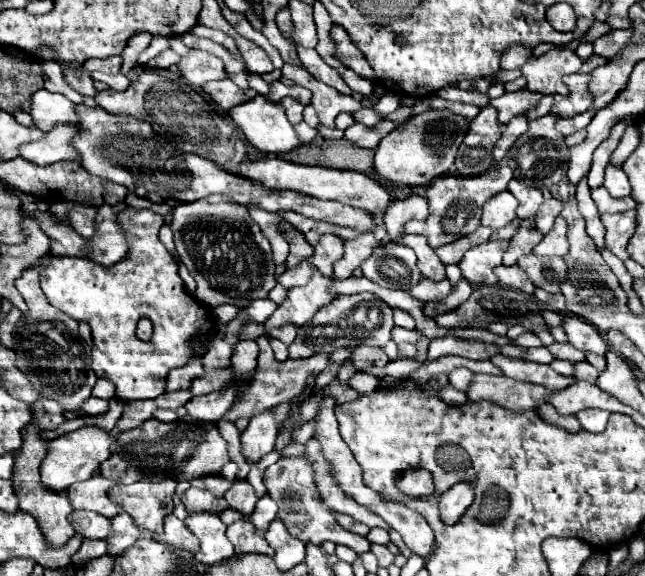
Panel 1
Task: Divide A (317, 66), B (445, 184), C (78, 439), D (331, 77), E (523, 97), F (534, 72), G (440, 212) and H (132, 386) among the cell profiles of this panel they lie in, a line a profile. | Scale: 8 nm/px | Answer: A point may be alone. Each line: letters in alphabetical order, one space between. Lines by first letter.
A D
B G
C
E
F
H

